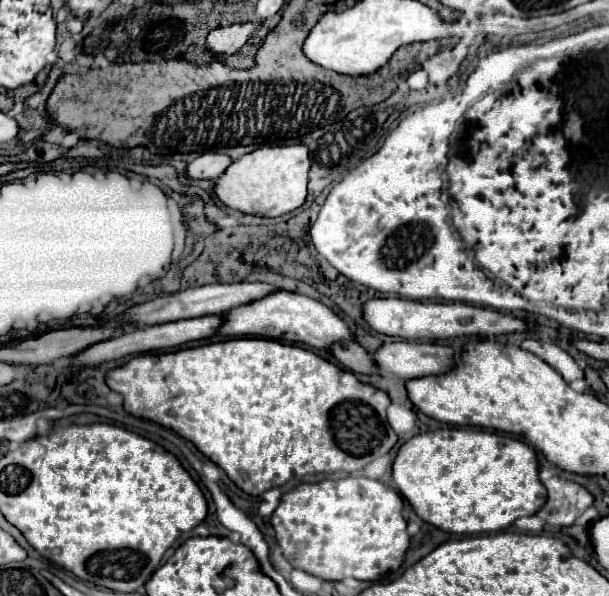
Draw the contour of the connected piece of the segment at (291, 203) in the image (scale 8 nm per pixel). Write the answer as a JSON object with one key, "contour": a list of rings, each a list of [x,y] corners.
{"contour":[[[264,145],[234,161],[214,183],[214,195],[230,209],[258,217],[280,217],[298,209],[306,199],[310,151],[304,145]]]}

